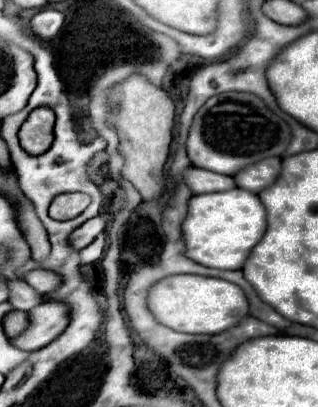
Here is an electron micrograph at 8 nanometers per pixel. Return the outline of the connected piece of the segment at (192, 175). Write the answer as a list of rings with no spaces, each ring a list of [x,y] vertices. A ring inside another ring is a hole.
[[[189,166],[183,170],[183,180],[191,188],[193,194],[207,194],[207,192],[223,192],[235,188],[235,180],[231,176],[223,176],[211,170]]]

